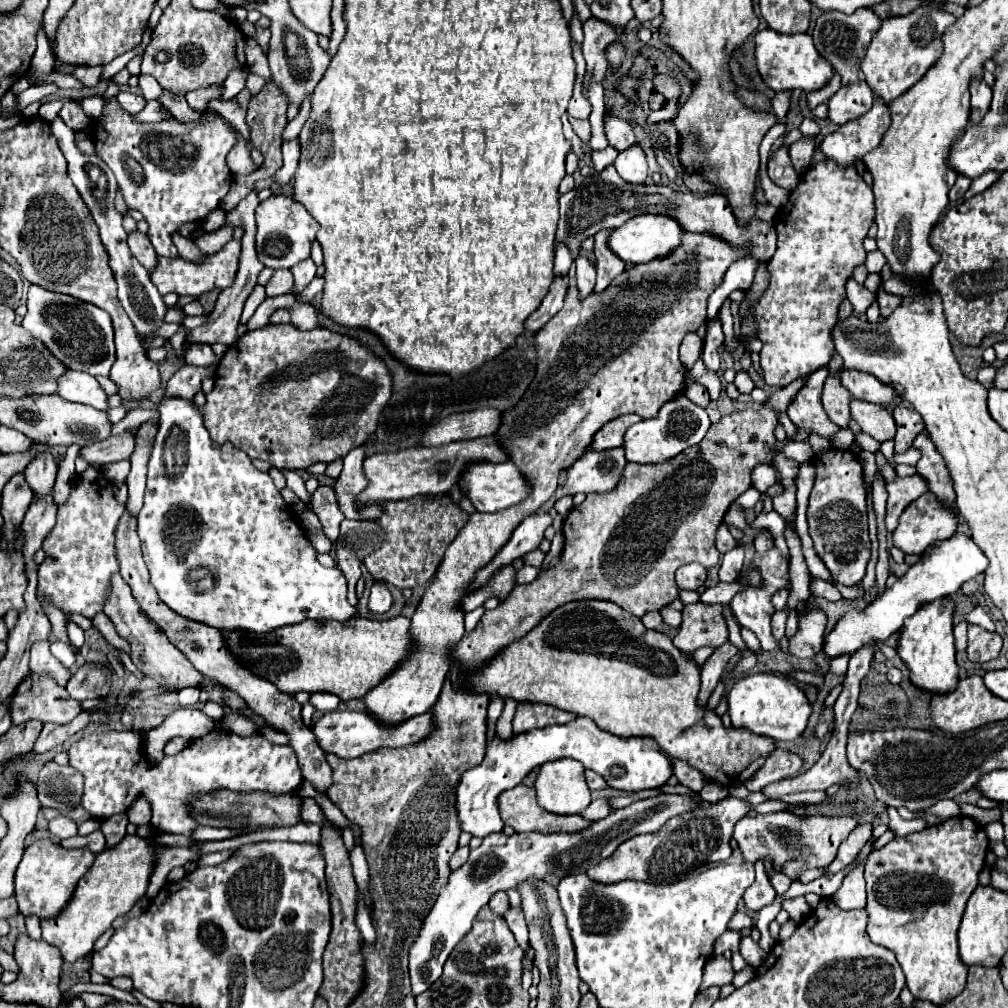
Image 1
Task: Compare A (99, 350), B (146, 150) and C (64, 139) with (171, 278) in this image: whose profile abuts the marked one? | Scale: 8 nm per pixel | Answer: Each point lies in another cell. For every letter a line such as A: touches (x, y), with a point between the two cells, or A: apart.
A: apart
B: touches (167, 256)
C: touches (154, 284)

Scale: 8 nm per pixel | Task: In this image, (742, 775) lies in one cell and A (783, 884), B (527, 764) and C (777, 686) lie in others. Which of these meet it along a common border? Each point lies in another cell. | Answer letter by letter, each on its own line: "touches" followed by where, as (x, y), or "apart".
A: apart
B: touches (626, 736)
C: touches (754, 733)

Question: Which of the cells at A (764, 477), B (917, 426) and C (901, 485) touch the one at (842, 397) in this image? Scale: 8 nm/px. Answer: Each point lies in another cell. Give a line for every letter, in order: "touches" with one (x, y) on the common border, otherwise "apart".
A: apart
B: apart
C: apart

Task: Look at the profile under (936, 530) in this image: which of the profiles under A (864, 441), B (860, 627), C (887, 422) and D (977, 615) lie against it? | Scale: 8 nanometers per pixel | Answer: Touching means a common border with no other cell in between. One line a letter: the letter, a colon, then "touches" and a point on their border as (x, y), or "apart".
A: apart
B: touches (938, 541)
C: apart
D: apart

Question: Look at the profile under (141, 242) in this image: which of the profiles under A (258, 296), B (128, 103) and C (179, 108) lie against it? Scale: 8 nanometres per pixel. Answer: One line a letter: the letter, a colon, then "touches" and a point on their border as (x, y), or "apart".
A: apart
B: apart
C: apart

